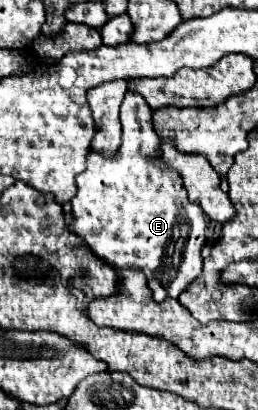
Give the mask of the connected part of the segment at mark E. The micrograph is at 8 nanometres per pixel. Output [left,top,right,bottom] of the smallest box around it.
[70,92,206,298]

